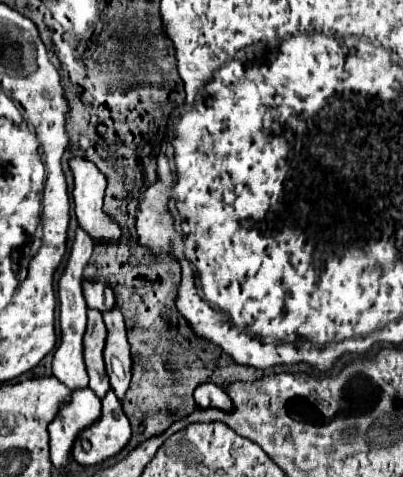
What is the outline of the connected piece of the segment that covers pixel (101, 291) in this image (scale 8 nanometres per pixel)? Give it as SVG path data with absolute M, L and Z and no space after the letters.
M85 280L83 294L85 294L85 300L87 300L89 308L95 308L99 312L107 312L107 310L115 308L113 290L107 288L103 282L87 282Z

